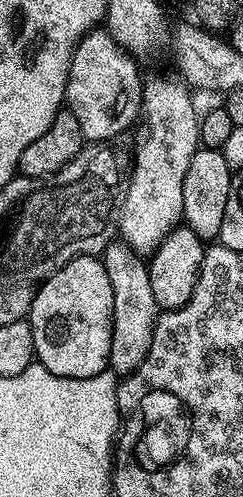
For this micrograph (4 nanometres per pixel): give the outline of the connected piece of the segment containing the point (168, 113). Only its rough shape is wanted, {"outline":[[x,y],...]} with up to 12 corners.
{"outline":[[144,85],[119,236],[152,254],[183,220],[197,153],[190,89]]}

